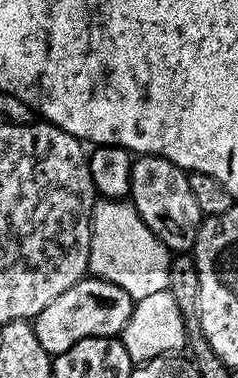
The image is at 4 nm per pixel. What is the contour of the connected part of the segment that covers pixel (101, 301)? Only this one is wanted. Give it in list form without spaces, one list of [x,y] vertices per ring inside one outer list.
[[[85,277],[80,279],[66,293],[58,293],[42,313],[38,313],[32,328],[38,333],[38,341],[42,341],[42,349],[55,357],[66,353],[70,345],[90,337],[116,337],[130,321],[134,300],[118,285],[105,279]]]

